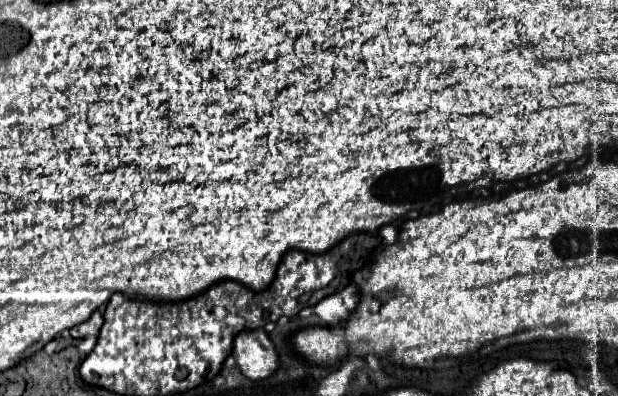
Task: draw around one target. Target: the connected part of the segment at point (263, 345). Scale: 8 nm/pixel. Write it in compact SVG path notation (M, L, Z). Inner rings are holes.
M264 329L242 331L234 341L234 359L240 371L252 379L266 379L278 369L278 351Z

